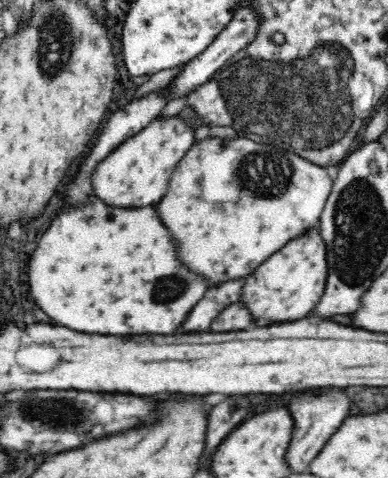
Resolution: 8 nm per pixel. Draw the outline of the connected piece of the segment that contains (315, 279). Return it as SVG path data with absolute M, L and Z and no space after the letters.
M318 225L287 243L245 277L240 291L240 304L244 304L252 319L268 319L272 323L298 321L308 317L320 301L328 277L327 246L318 232Z

